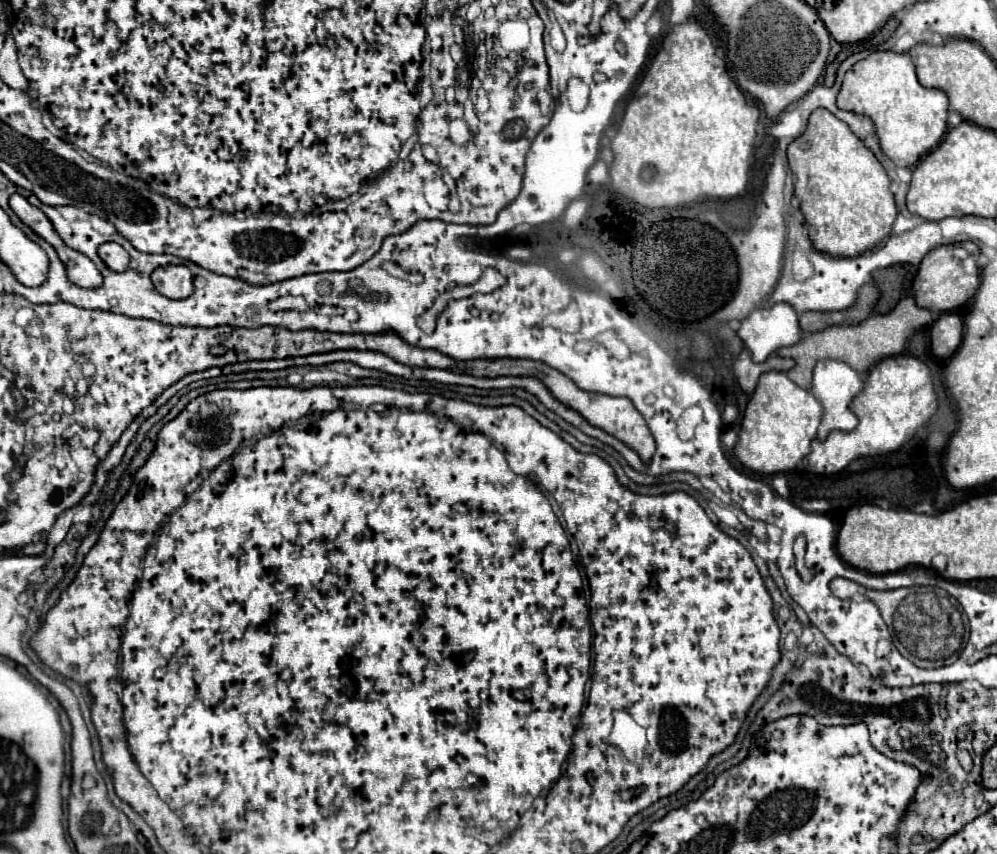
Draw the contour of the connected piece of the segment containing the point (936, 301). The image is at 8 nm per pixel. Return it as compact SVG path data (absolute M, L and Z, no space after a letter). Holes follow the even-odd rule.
M962 241L958 245L940 245L932 249L920 263L918 275L914 279L916 289L916 305L934 313L954 311L962 307L978 289L978 267L976 259L980 257L980 249L972 241ZM958 251L962 255L958 255Z

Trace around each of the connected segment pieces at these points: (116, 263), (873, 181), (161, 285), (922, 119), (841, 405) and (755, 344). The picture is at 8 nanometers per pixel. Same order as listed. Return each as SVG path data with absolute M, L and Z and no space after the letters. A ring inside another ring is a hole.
M104 243L104 245L100 245L98 255L106 263L106 267L112 269L112 271L126 271L128 269L130 255L118 243Z
M816 109L810 115L804 135L790 143L788 161L792 173L796 175L794 195L800 201L800 211L804 213L804 223L814 249L834 257L854 257L868 249L874 249L882 239L890 235L892 223L896 219L896 203L890 191L890 179L874 153L850 131L844 121L840 121L826 109ZM802 143L810 143L810 149L800 149Z
M164 265L152 273L154 289L168 299L186 299L192 295L192 273L184 265Z
M878 51L858 61L844 77L838 93L838 107L866 115L876 125L880 147L896 167L914 167L922 155L934 149L946 133L948 97L940 89L926 89L918 83L908 53Z
M818 361L814 367L814 381L812 381L812 395L822 403L824 407L824 417L822 423L818 427L818 439L826 439L826 435L834 429L838 431L852 431L858 425L856 415L850 411L850 401L854 399L854 395L858 395L858 391L862 391L864 381L860 377L858 371L854 371L850 365L842 363L842 361Z
M778 303L768 309L754 309L742 319L738 337L750 349L752 359L762 363L772 351L798 343L802 331L798 315L788 303Z

